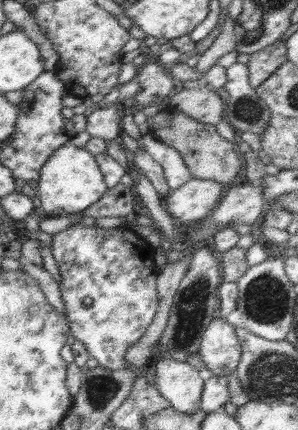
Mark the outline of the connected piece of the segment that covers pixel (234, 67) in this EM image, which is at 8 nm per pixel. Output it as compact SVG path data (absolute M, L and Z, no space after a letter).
M236 61L227 67L226 75L224 87L228 91L228 97L222 120L228 122L237 134L250 132L260 139L271 113L265 101L258 97L256 90L250 85L248 66Z

